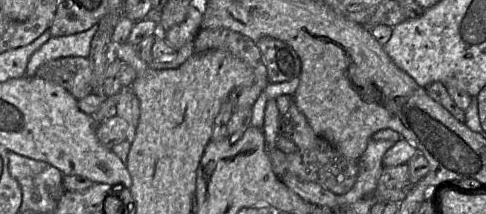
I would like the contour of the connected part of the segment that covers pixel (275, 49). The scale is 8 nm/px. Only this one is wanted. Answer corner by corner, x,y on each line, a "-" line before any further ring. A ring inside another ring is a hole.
264,38
256,44
263,56
270,82
282,83
300,78
301,61
289,44
275,38

